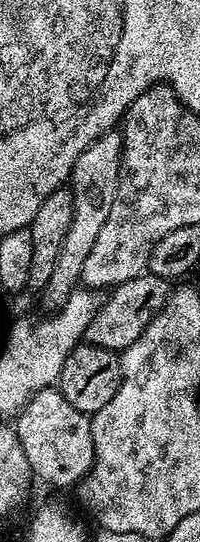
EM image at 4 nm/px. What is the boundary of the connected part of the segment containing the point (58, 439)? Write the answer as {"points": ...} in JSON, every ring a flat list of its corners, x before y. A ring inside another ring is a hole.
{"points":[[58,388,36,390,26,402,26,407,16,415,16,429,20,436,20,445,24,448,24,456,28,456,30,473,35,479,43,478,50,486,74,488,94,466,94,445,90,431,90,418,70,404]]}

